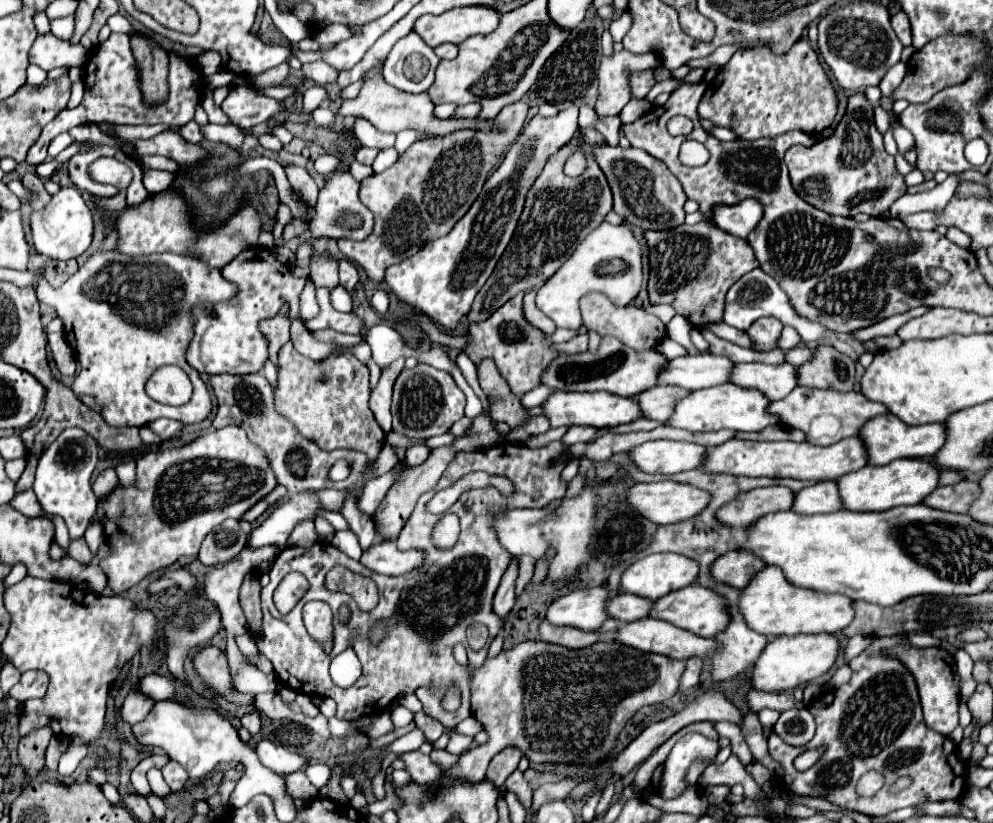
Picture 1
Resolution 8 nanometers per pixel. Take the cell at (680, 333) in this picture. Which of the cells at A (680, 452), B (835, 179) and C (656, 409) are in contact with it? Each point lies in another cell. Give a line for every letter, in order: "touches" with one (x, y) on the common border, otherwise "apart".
A: apart
B: apart
C: apart

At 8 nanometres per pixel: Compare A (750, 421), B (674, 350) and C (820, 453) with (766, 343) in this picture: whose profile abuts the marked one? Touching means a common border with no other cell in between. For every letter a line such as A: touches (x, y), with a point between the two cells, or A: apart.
A: apart
B: apart
C: apart

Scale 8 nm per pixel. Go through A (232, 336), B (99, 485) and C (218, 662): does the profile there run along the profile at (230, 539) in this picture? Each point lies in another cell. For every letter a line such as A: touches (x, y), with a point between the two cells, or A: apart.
A: apart
B: apart
C: apart

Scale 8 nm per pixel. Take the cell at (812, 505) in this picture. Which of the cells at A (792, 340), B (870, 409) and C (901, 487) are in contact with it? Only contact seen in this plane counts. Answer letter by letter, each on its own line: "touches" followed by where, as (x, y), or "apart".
A: apart
B: apart
C: touches (838, 494)

